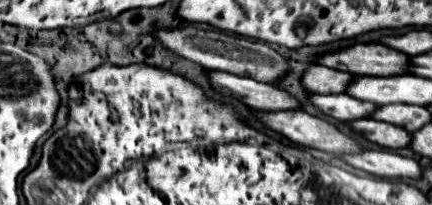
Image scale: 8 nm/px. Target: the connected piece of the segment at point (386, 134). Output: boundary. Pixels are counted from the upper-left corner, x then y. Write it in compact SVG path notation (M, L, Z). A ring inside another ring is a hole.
M363 119L363 121L353 121L351 127L355 131L361 131L369 141L387 147L387 149L403 149L411 147L411 133L407 133L401 127L395 127L391 123L375 121L375 119Z

